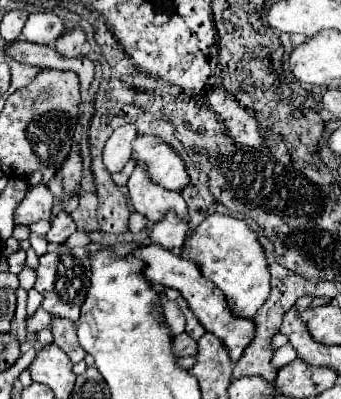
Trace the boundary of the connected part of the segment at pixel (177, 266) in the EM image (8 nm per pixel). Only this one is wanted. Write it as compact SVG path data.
M159 244L143 246L143 248L135 250L133 254L147 264L145 276L151 282L163 284L165 288L177 288L187 298L191 310L195 312L195 316L199 318L199 322L205 326L205 330L213 332L217 338L223 340L223 344L229 348L233 364L239 362L239 356L243 356L245 348L251 344L251 340L255 336L255 322L251 318L239 318L239 316L235 316L231 312L231 308L229 308L227 298L223 296L223 292L219 288L215 288L215 284L211 284L211 280L203 278L201 270L197 270L195 262L191 262L187 258L179 258L171 250L159 248Z

